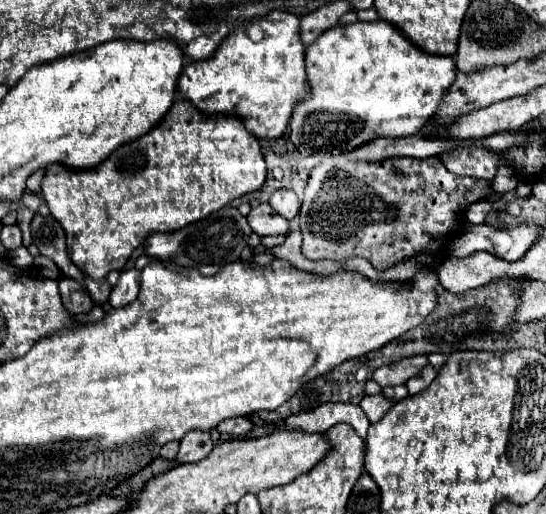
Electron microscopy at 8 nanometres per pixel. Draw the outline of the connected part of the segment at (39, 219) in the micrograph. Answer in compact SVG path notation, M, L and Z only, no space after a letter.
M36 213L30 223L32 231L32 243L40 249L40 253L48 259L52 259L60 271L76 281L82 281L82 271L72 265L66 251L66 235L60 223L52 215L40 215Z

